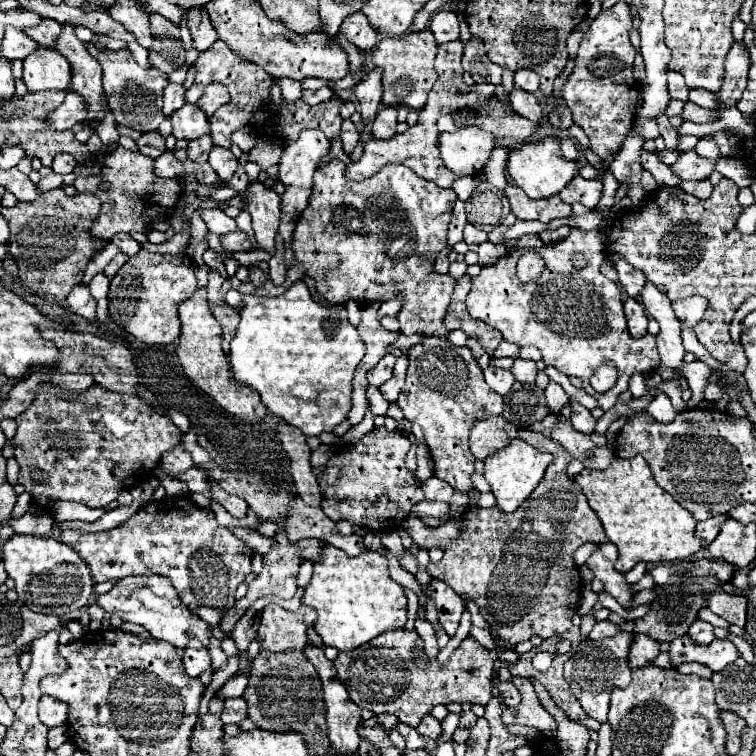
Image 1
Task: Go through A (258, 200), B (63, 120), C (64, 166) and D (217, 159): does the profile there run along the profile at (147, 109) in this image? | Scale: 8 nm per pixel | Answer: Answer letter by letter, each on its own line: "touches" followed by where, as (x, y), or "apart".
A: apart
B: apart
C: apart
D: apart

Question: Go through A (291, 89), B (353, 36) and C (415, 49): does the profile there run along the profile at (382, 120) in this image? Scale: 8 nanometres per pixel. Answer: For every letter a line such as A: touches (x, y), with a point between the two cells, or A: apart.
A: apart
B: apart
C: touches (390, 105)

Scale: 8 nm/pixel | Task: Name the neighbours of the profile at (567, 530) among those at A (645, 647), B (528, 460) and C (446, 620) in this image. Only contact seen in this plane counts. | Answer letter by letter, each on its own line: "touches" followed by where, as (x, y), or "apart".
A: apart
B: touches (536, 486)
C: touches (449, 585)

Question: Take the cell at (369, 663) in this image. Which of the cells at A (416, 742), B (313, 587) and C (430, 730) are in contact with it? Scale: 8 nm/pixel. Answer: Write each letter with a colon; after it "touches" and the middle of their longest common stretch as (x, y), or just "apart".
A: touches (406, 724)
B: touches (372, 639)
C: touches (422, 718)

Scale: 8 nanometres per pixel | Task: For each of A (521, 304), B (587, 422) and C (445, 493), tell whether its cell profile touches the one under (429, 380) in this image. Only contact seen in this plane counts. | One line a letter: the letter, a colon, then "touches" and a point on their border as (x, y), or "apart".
A: apart
B: apart
C: touches (445, 481)

